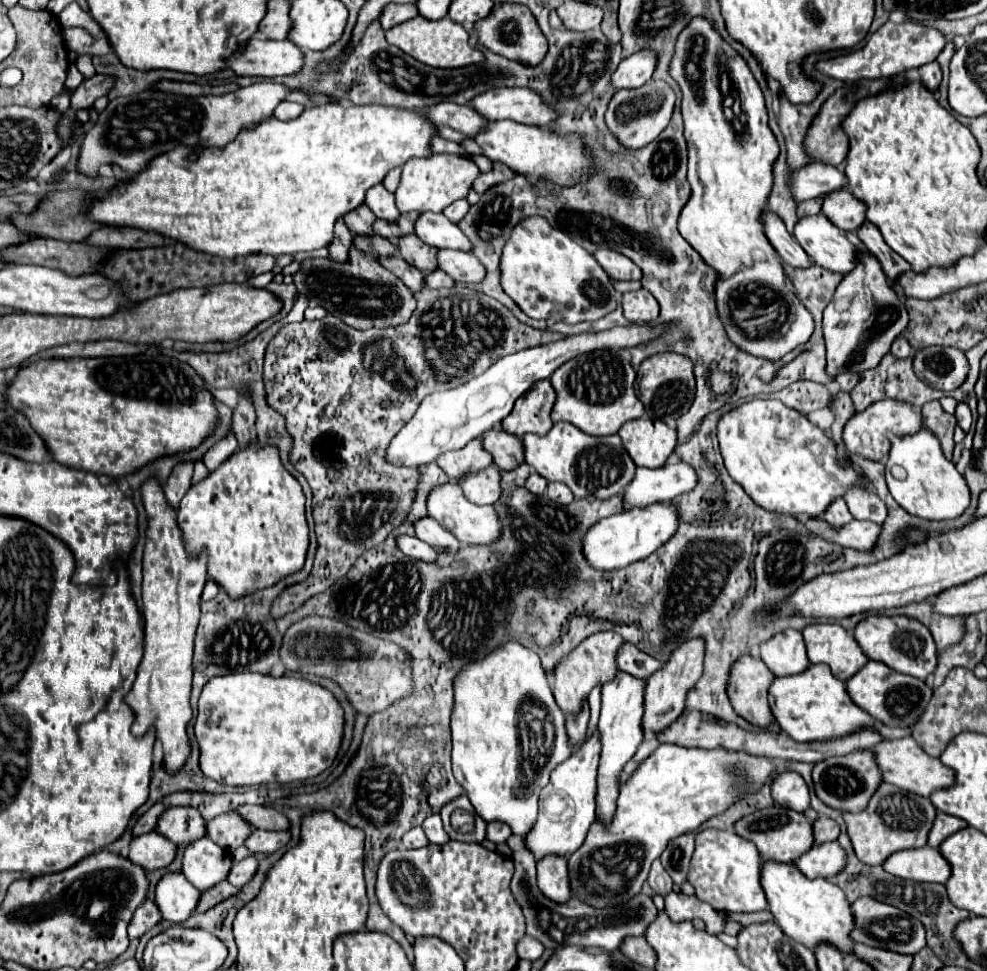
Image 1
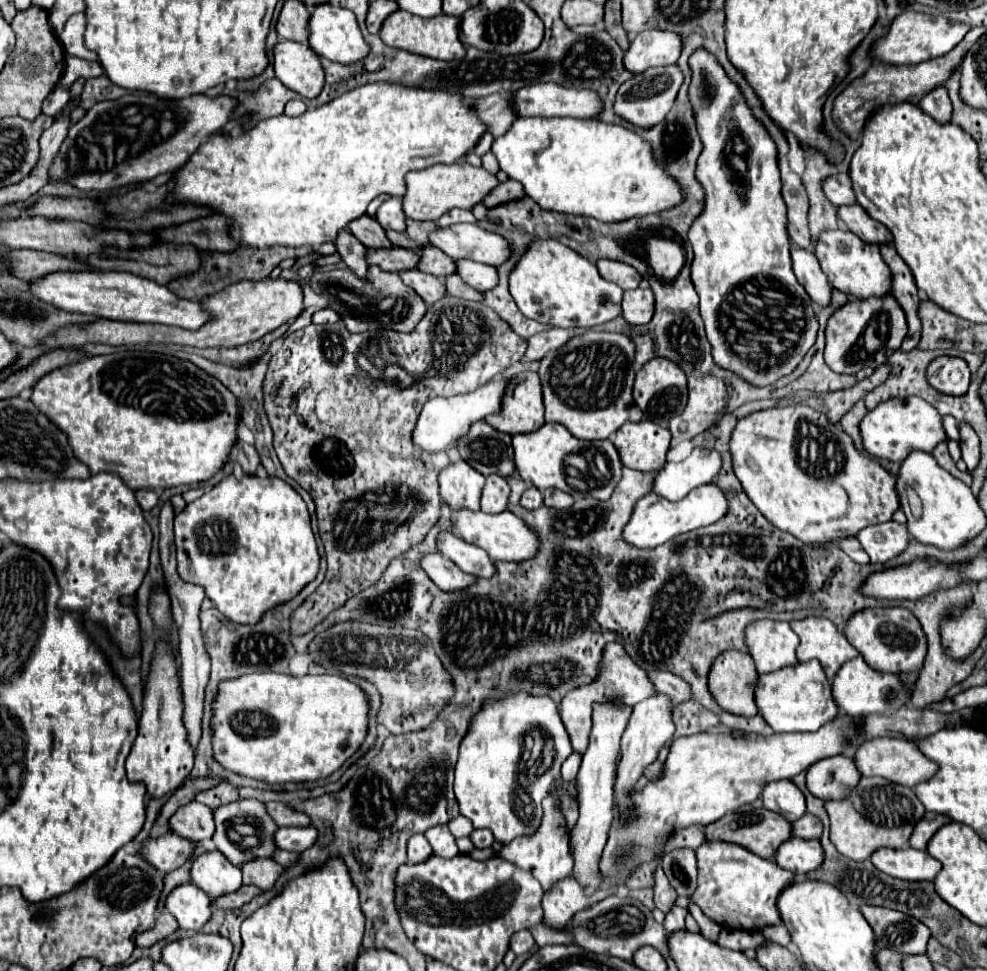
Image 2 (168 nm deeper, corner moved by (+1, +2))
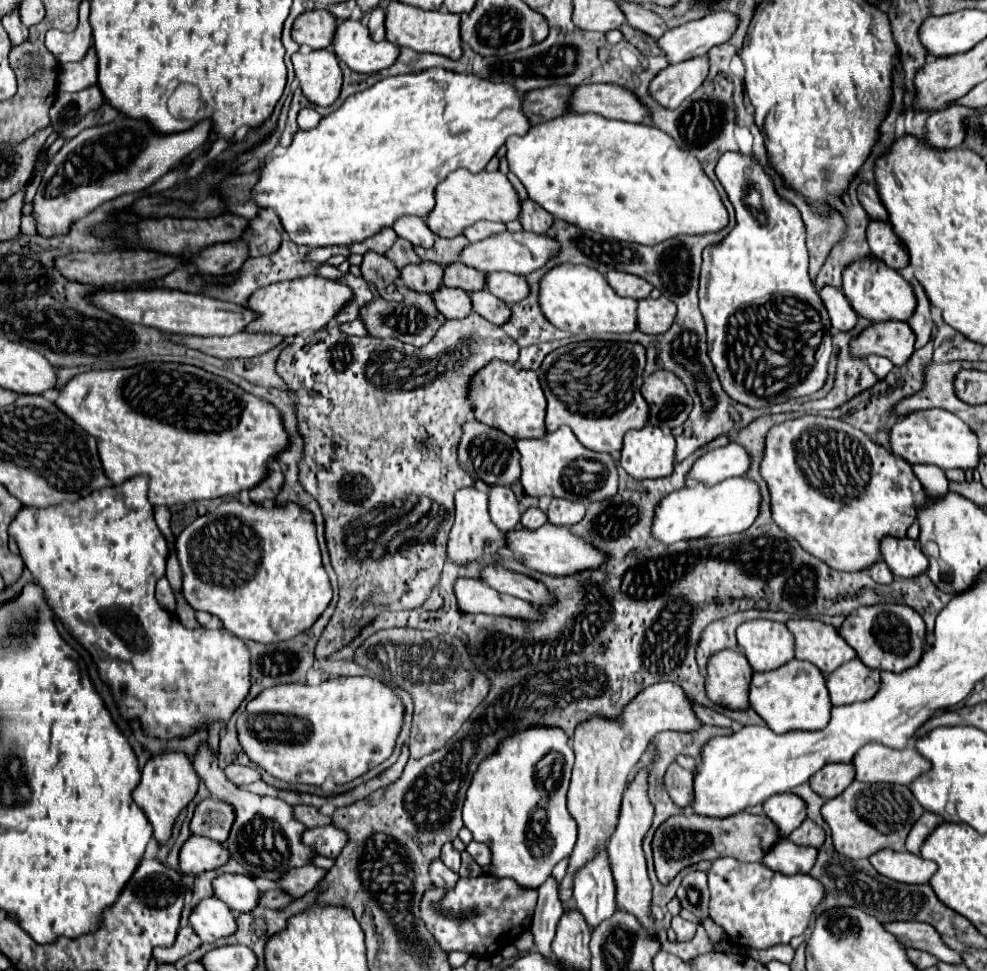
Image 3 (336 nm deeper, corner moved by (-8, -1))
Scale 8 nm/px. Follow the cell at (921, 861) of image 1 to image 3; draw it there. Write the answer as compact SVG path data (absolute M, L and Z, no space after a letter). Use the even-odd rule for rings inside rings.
M879 850L869 860L875 866L875 870L881 872L883 876L905 884L925 884L937 872L935 862L923 860L921 856L915 856L907 850L903 852Z

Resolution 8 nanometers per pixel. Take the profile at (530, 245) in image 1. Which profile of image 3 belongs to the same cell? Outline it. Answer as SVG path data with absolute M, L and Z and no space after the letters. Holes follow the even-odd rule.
M557 264L539 280L539 306L543 316L569 334L633 332L637 328L637 300L621 298L607 284L605 276L589 266Z

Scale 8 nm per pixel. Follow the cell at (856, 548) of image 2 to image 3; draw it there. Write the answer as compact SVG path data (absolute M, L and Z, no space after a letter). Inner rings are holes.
M877 560L867 572L869 572L869 576L871 576L875 582L879 582L879 584L889 584L889 582L893 580L893 574L891 574L891 570L887 568L887 564L885 564L883 560Z

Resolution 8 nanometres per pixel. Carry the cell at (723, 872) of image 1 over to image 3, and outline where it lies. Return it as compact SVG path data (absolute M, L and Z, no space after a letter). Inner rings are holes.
M717 858L707 870L709 878L709 916L719 924L733 944L745 948L769 948L789 944L793 936L807 930L815 906L823 898L823 886L809 874L781 874L765 864L749 864L737 858Z

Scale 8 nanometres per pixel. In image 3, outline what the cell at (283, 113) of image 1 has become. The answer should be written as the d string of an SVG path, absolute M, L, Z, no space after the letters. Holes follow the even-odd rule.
M303 108L303 110L299 112L299 116L297 116L297 124L299 124L299 128L303 128L303 130L309 130L309 128L317 126L319 120L321 120L321 116L317 114L315 108Z

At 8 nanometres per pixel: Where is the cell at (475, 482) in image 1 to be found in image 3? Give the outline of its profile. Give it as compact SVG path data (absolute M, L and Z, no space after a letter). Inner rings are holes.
M493 486L489 494L489 514L501 532L515 528L521 520L519 502L511 486Z

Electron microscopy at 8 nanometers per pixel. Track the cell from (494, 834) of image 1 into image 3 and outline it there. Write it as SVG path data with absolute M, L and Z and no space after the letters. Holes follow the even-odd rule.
M471 842L467 844L467 852L473 856L473 860L479 864L479 866L487 866L491 862L491 850L487 844L481 844L481 842Z

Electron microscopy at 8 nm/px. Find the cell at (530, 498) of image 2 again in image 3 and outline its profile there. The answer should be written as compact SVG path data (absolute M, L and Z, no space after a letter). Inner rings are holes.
M527 508L521 516L521 524L525 528L539 528L547 522L547 514L541 508Z

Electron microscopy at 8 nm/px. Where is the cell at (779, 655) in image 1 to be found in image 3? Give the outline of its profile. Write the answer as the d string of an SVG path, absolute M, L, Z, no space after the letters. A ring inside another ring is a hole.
M745 622L737 628L737 642L755 672L775 670L795 658L795 636L783 622Z

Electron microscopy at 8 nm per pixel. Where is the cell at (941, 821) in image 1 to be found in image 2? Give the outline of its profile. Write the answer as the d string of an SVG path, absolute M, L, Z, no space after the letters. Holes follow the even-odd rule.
M928 811L928 813L924 815L924 819L918 821L918 825L914 827L914 833L912 833L912 837L910 837L910 847L924 851L926 845L928 845L928 841L930 841L930 837L932 837L944 823L946 823L946 817Z

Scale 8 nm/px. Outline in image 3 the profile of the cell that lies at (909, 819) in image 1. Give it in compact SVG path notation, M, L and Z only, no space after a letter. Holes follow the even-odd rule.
M853 782L841 796L827 800L821 808L825 822L831 826L831 836L837 852L851 860L871 858L883 848L903 850L913 824L923 812L925 808L915 800L909 786L867 782Z

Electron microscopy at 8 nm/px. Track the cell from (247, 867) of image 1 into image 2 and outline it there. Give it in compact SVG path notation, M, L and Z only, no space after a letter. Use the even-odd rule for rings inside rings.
M254 859L242 865L242 877L244 885L256 885L264 891L272 889L276 879L284 873L284 867L278 865L276 861L264 861L264 859Z

